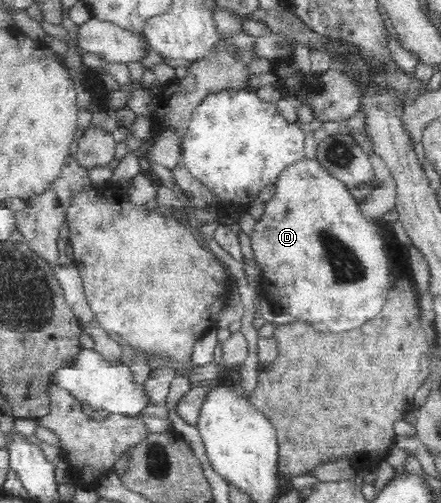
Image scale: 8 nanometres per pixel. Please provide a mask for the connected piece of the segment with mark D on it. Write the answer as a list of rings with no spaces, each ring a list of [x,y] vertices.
[[[305,158],[286,167],[279,174],[274,184],[276,187],[274,196],[264,203],[263,215],[258,219],[257,225],[253,227],[253,233],[251,233],[251,247],[257,260],[256,264],[261,269],[261,294],[267,293],[267,295],[271,295],[271,297],[266,298],[267,301],[279,305],[279,311],[283,315],[287,313],[287,315],[293,316],[293,319],[308,323],[311,327],[322,329],[324,332],[339,333],[349,331],[349,329],[355,329],[355,327],[363,325],[367,319],[374,318],[385,305],[389,293],[389,285],[391,285],[388,257],[385,254],[385,239],[379,233],[379,227],[376,227],[375,221],[369,221],[366,217],[363,217],[359,203],[353,199],[347,186],[336,177],[333,177],[316,158]]]

